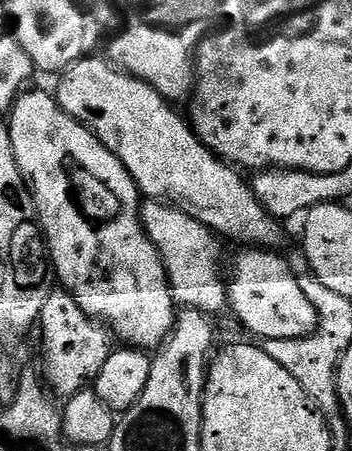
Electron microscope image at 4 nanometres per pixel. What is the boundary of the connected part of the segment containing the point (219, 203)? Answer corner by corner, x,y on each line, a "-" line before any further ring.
85,55
64,70
59,78
60,86
54,89
54,96
60,102
60,108
65,109
79,125
85,125
123,163
141,194
154,201
167,199
186,215
201,221
213,234
241,241
241,246
280,247
276,245
284,241
284,233
280,230
281,222
260,206
251,184
247,180
243,181
239,177
241,174
229,162
221,161
196,138
196,131
191,124
185,118
183,121
172,110
175,108
165,101
153,85
122,72
111,61
100,57

